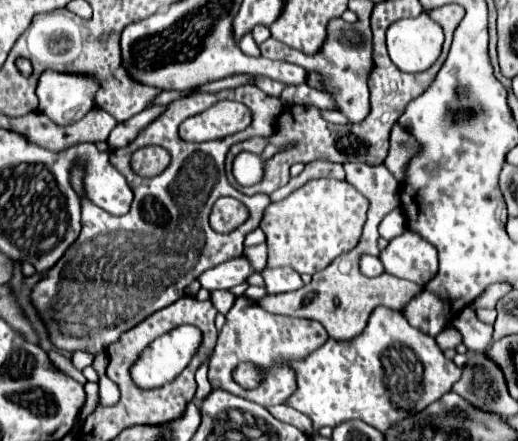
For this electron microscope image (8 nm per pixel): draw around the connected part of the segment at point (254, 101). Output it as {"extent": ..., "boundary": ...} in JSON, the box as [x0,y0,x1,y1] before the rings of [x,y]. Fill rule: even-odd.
{"extent":[32,85,280,351],"boundary":[[[240,85],[218,93],[194,93],[186,99],[172,101],[168,105],[168,111],[156,123],[150,123],[150,127],[146,127],[138,139],[134,139],[128,147],[114,149],[110,153],[110,163],[128,179],[128,185],[134,193],[130,211],[124,217],[112,217],[88,199],[80,197],[82,233],[74,243],[76,247],[68,249],[68,253],[50,271],[44,273],[44,283],[40,281],[32,293],[36,309],[40,311],[50,331],[50,339],[60,351],[106,351],[106,347],[114,343],[124,331],[132,329],[154,311],[178,301],[184,295],[184,287],[190,281],[198,279],[202,271],[242,253],[244,237],[260,225],[260,217],[270,205],[270,197],[246,197],[238,193],[226,179],[224,161],[234,143],[250,137],[268,137],[280,111],[280,99],[266,95],[254,85]],[[222,99],[242,101],[248,105],[252,111],[252,123],[244,131],[224,139],[206,143],[182,141],[178,135],[178,125],[186,117],[202,113]],[[144,145],[162,145],[170,151],[172,163],[164,175],[158,175],[156,179],[144,179],[132,171],[130,157]],[[222,195],[236,197],[250,211],[246,223],[242,223],[236,231],[224,235],[212,231],[208,225],[212,203]]]}

